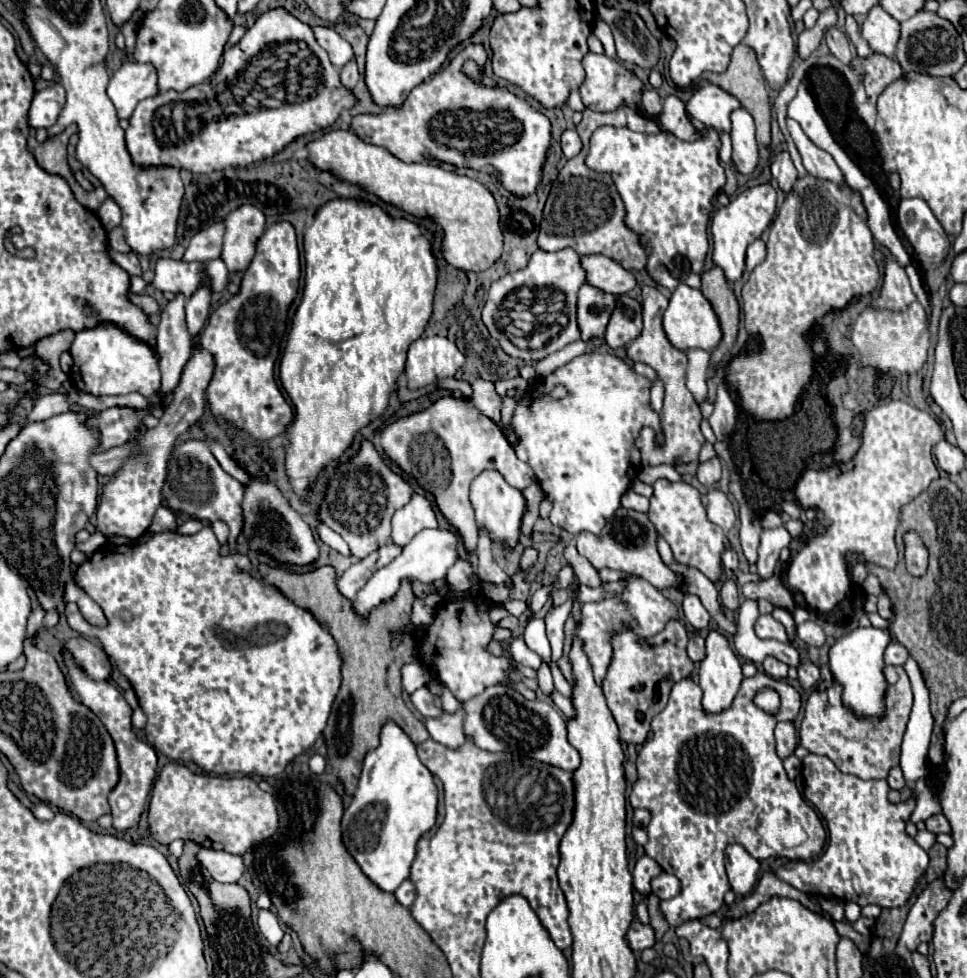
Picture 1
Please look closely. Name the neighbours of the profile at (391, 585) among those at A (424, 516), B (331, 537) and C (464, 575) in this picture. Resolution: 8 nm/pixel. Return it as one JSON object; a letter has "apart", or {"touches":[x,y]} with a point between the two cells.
{"A":{"touches":[420,532]},"B":"apart","C":{"touches":[450,568]}}

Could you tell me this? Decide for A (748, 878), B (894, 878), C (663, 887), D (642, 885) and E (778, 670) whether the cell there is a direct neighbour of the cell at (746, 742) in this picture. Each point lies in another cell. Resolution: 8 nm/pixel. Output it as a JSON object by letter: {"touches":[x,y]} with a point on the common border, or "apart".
{"A":{"touches":[724,859]},"B":{"touches":[825,829]},"C":{"touches":[679,884]},"D":{"touches":[655,861]},"E":{"touches":[772,677]}}

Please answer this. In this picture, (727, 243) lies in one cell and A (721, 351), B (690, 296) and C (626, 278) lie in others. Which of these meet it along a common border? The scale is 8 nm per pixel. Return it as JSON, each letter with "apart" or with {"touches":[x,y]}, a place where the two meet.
{"A":{"touches":[723,274]},"B":"apart","C":"apart"}

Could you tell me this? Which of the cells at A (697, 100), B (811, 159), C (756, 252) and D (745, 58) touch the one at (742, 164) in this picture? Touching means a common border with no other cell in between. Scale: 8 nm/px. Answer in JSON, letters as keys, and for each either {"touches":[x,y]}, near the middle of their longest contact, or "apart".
{"A":{"touches":[731,119]},"B":"apart","C":"apart","D":{"touches":[754,124]}}

